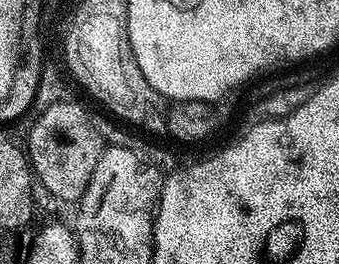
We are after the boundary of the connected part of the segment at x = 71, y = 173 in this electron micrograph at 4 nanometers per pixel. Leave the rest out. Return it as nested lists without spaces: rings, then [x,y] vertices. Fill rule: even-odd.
[[[59,106],[51,107],[43,115],[41,123],[34,129],[30,147],[25,152],[30,161],[30,170],[41,190],[43,187],[52,198],[74,205],[88,189],[96,161],[100,161],[103,150],[98,135],[86,123],[82,111],[74,106]]]

